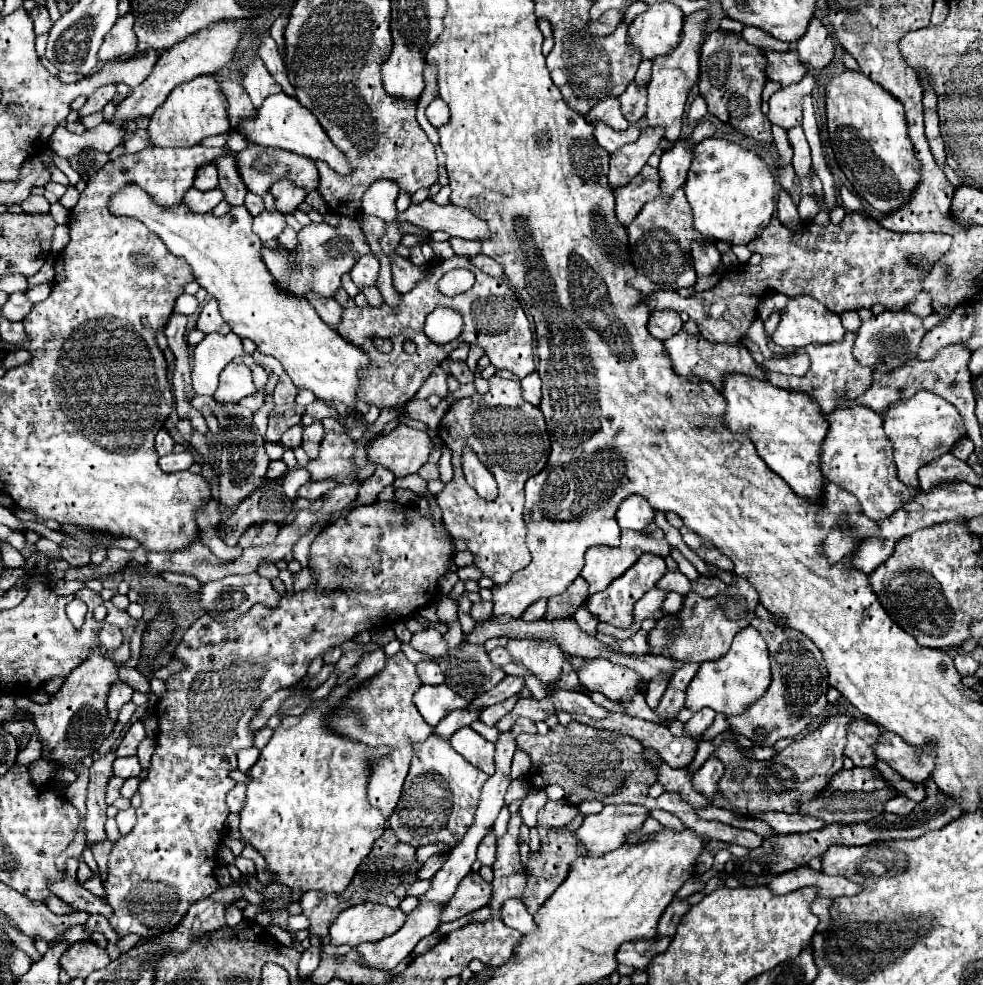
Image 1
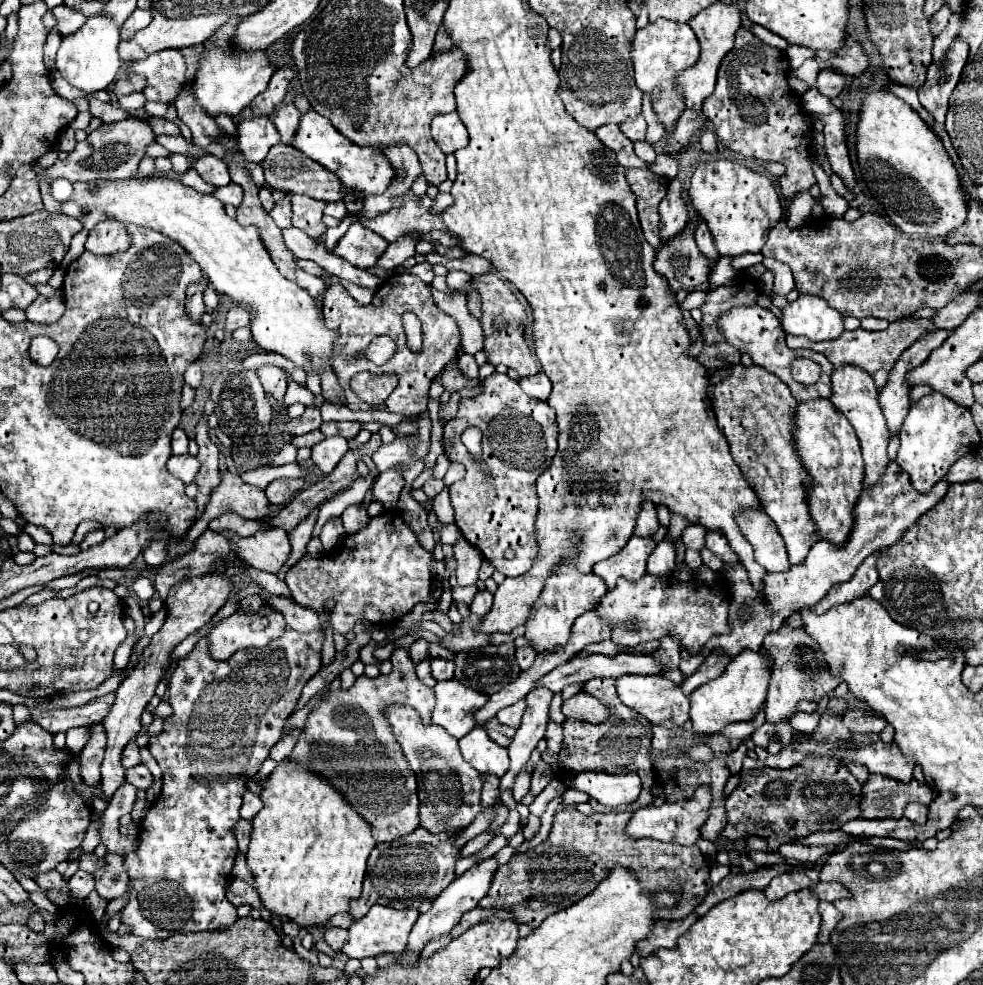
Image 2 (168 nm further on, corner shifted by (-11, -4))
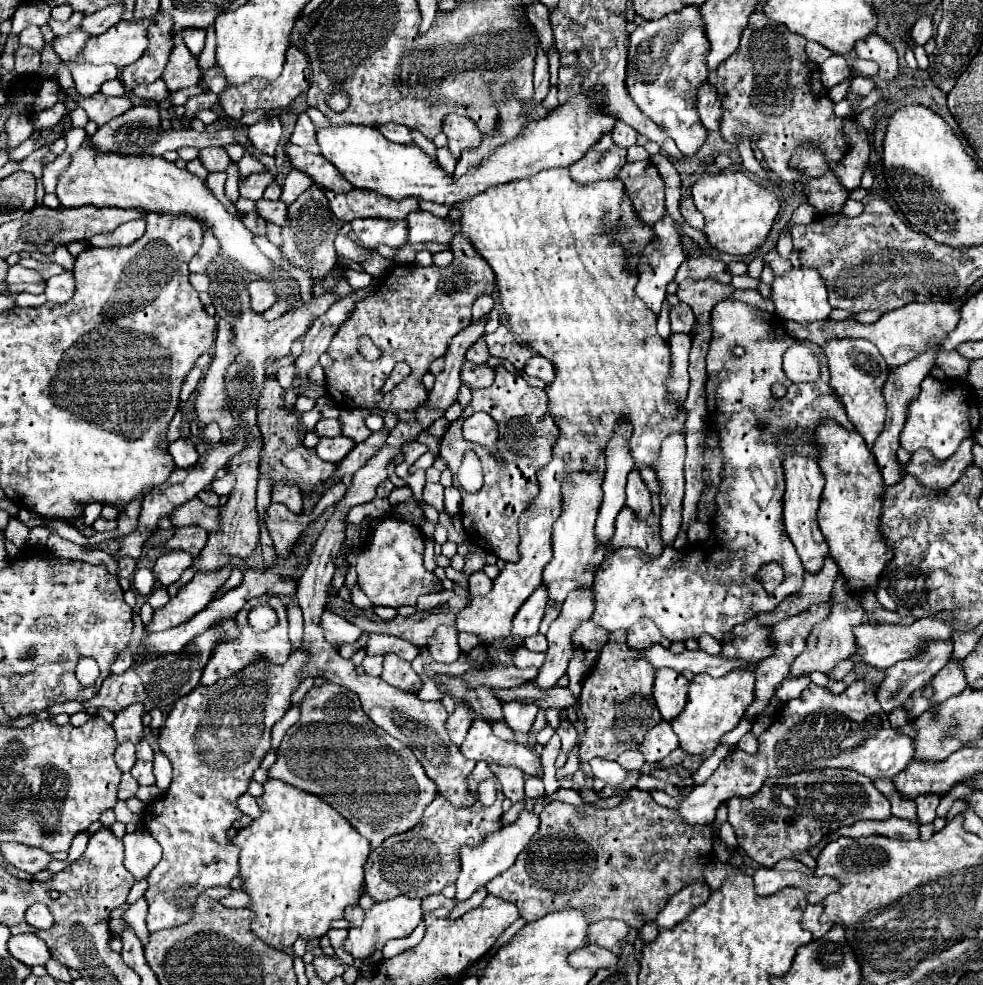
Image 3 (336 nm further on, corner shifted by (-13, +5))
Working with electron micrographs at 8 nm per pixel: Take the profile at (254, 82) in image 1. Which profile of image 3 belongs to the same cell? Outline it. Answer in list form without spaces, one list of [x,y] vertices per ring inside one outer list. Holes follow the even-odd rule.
[[[306,114],[298,116],[298,122],[294,126],[294,134],[292,134],[290,142],[296,144],[296,146],[302,146],[306,152],[320,154],[318,142],[316,142],[316,128],[314,128],[312,120]]]

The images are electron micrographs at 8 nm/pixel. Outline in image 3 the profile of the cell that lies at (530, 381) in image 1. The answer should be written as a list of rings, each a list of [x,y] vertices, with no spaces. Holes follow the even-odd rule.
[[[532,356],[532,358],[530,358],[530,362],[526,364],[524,372],[526,372],[528,376],[542,378],[542,380],[548,384],[548,382],[552,382],[552,376],[554,376],[554,366],[552,366],[546,358],[542,358],[542,356]]]

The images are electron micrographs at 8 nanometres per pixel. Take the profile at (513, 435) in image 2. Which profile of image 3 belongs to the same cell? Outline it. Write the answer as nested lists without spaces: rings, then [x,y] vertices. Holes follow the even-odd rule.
[[[496,368],[496,380],[490,388],[472,390],[470,406],[462,412],[462,416],[458,420],[454,420],[448,426],[446,434],[440,440],[440,456],[448,464],[452,476],[454,476],[454,486],[460,488],[456,472],[458,472],[458,466],[462,464],[462,456],[466,450],[474,450],[484,466],[484,486],[480,492],[468,494],[466,490],[460,488],[460,492],[462,492],[462,504],[460,504],[462,526],[472,544],[502,558],[504,562],[518,560],[518,544],[520,544],[518,518],[540,492],[536,472],[550,462],[552,446],[554,446],[556,438],[558,438],[558,426],[552,422],[552,418],[548,414],[546,392],[540,388],[528,386],[524,382],[524,378],[512,376],[506,368]],[[478,410],[492,414],[492,418],[498,422],[498,430],[500,430],[498,450],[506,462],[504,470],[498,468],[498,464],[494,462],[494,456],[486,448],[472,444],[472,442],[468,444],[462,436],[464,420],[470,418]]]

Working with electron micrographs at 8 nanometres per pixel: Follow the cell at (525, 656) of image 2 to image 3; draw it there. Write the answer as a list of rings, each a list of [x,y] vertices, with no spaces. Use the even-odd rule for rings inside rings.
[[[534,634],[530,638],[526,638],[526,648],[532,652],[546,652],[548,650],[548,642],[544,634]]]

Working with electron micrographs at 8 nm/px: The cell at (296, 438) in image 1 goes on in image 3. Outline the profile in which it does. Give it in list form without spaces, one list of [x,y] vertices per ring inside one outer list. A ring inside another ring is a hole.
[[[328,418],[328,420],[320,420],[314,428],[320,436],[340,436],[340,420],[338,418]]]

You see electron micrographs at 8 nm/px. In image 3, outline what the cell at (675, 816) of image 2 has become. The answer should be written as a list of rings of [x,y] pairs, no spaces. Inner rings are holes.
[[[852,682],[842,694],[832,694],[826,688],[820,688],[816,684],[810,684],[802,694],[790,702],[786,702],[774,722],[762,732],[758,738],[760,746],[754,756],[734,748],[726,760],[720,762],[716,772],[706,780],[704,786],[696,786],[680,804],[678,812],[688,824],[712,824],[716,818],[716,810],[720,804],[726,804],[732,798],[748,798],[764,786],[764,782],[772,776],[780,774],[798,774],[798,772],[810,772],[816,768],[844,768],[844,770],[856,770],[858,774],[864,774],[870,780],[878,778],[894,778],[898,772],[902,772],[908,762],[912,760],[914,748],[912,738],[898,734],[890,722],[888,714],[880,710],[880,704],[876,702],[876,684],[870,682]]]

